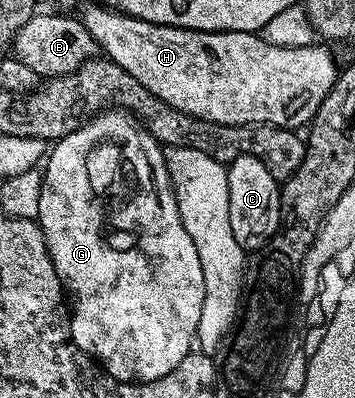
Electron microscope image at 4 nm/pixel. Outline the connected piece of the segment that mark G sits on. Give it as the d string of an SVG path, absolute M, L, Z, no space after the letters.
M116 112L104 114L91 120L88 125L74 130L74 134L66 134L51 145L46 163L42 168L44 185L42 198L38 202L38 223L48 247L48 254L54 264L54 270L58 274L60 283L64 285L65 293L70 297L70 339L86 355L99 362L103 371L115 380L143 382L157 380L170 374L170 370L174 370L174 366L178 366L178 362L182 362L182 358L186 358L189 352L193 351L197 343L198 318L202 318L204 275L198 250L180 221L176 209L176 197L171 191L166 190L165 185L163 188L162 185L156 184L155 178L152 177L152 164L148 161L143 146L139 144L141 133L139 131L136 133L131 123L133 124L133 121L127 115Z

